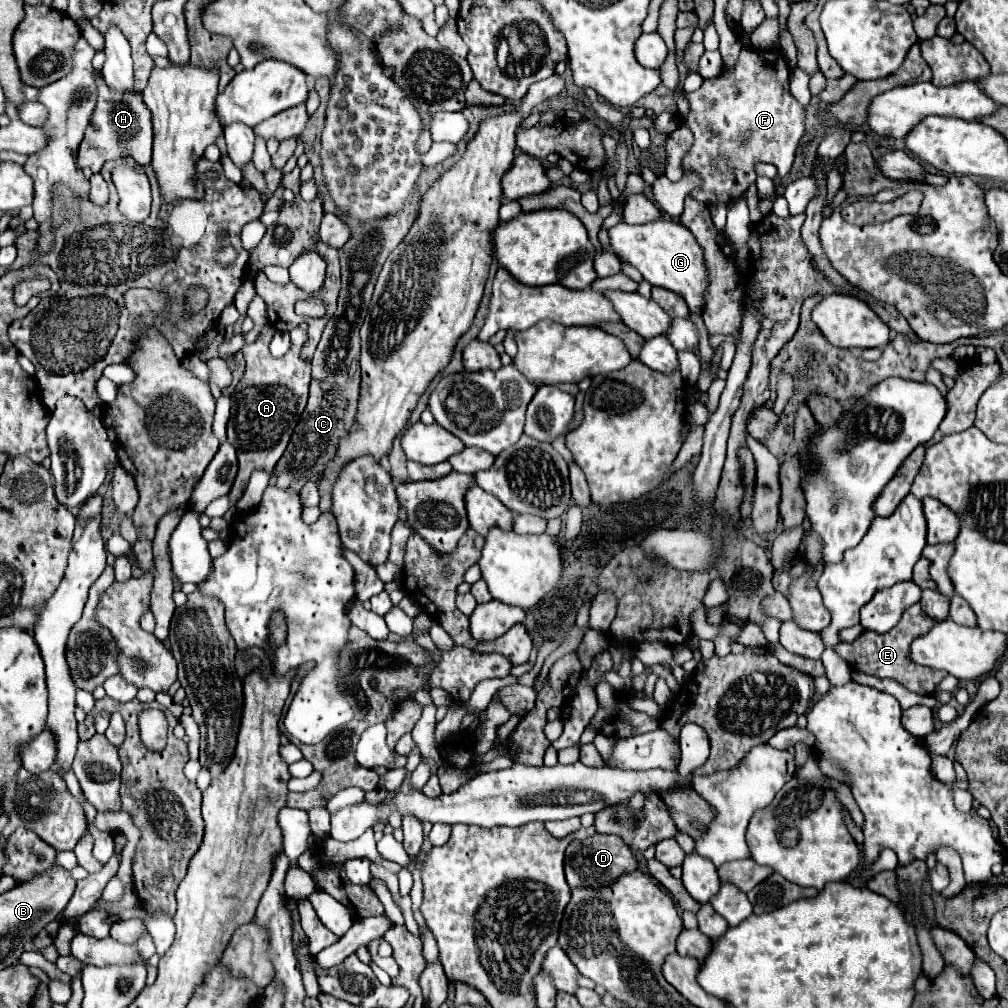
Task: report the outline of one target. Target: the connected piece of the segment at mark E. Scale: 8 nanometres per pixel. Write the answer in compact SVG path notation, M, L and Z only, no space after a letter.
M916 603L916 605L912 605L912 607L908 607L904 611L902 619L898 621L898 625L892 631L882 633L882 635L874 633L874 631L864 631L854 643L838 643L834 649L856 671L862 671L862 673L868 673L868 675L876 675L876 677L882 677L882 679L896 679L906 689L910 689L910 691L914 691L918 695L932 695L934 689L936 689L936 685L948 673L916 665L916 663L912 663L908 659L908 649L910 649L912 639L916 639L918 635L924 635L932 625L934 625L934 621L928 615L924 615L924 611L920 609L920 605Z

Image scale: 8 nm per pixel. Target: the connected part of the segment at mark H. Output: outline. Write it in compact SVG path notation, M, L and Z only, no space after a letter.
M96 73L98 83L98 105L90 119L90 125L86 129L84 141L78 149L78 167L90 167L92 173L98 173L102 165L110 159L118 159L122 155L130 155L140 163L150 163L152 155L152 123L150 123L150 111L144 105L140 93L116 93L108 89L102 75Z

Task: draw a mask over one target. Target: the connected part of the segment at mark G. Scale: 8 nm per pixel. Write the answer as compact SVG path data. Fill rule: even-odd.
M660 217L644 225L630 225L620 221L616 227L608 231L608 235L610 235L612 251L624 263L636 267L650 285L664 287L682 295L692 313L702 313L702 305L704 305L702 295L708 285L704 271L704 257L694 235L684 225L666 217Z

